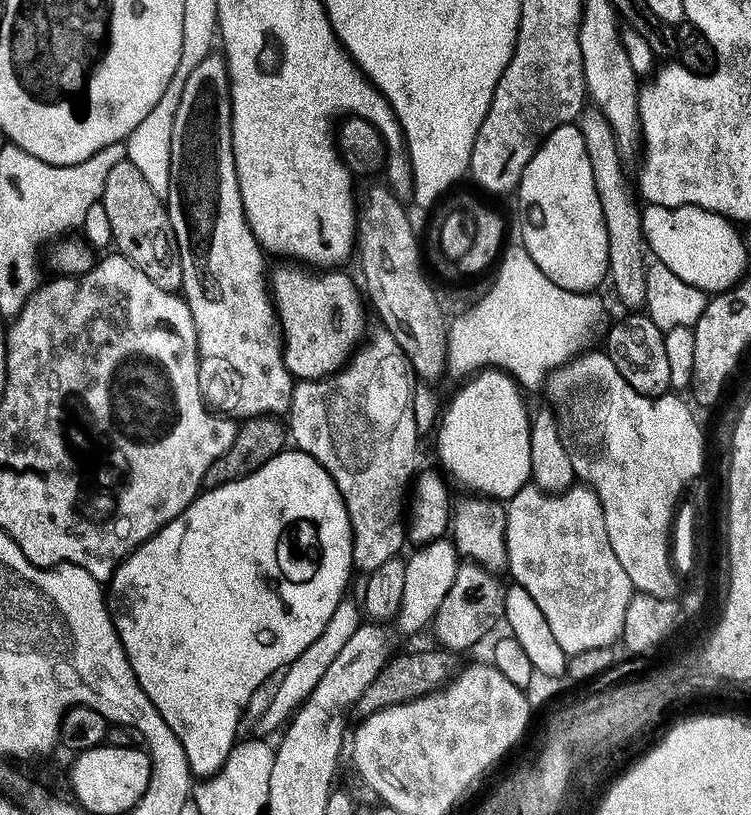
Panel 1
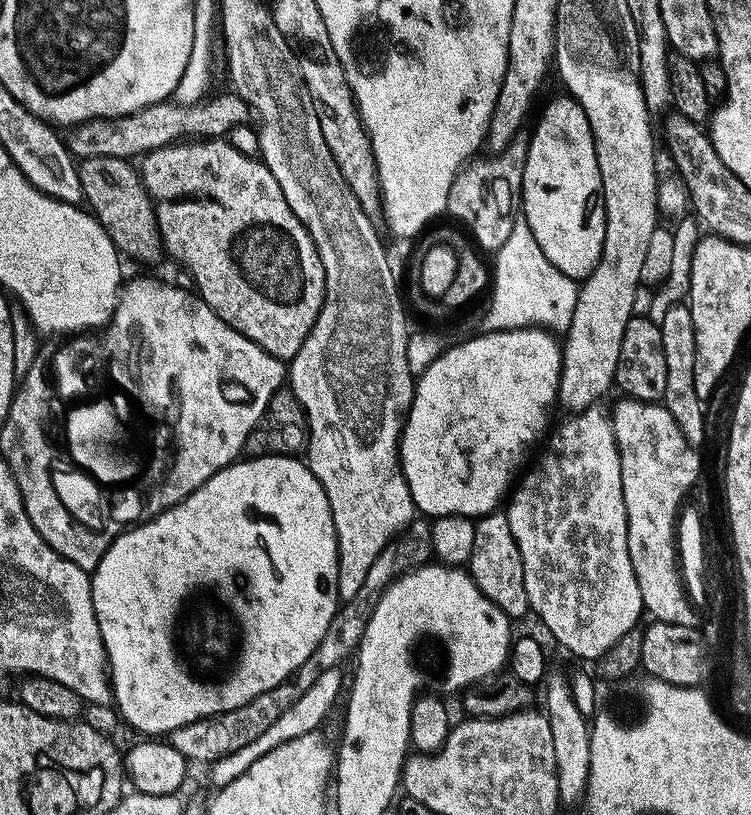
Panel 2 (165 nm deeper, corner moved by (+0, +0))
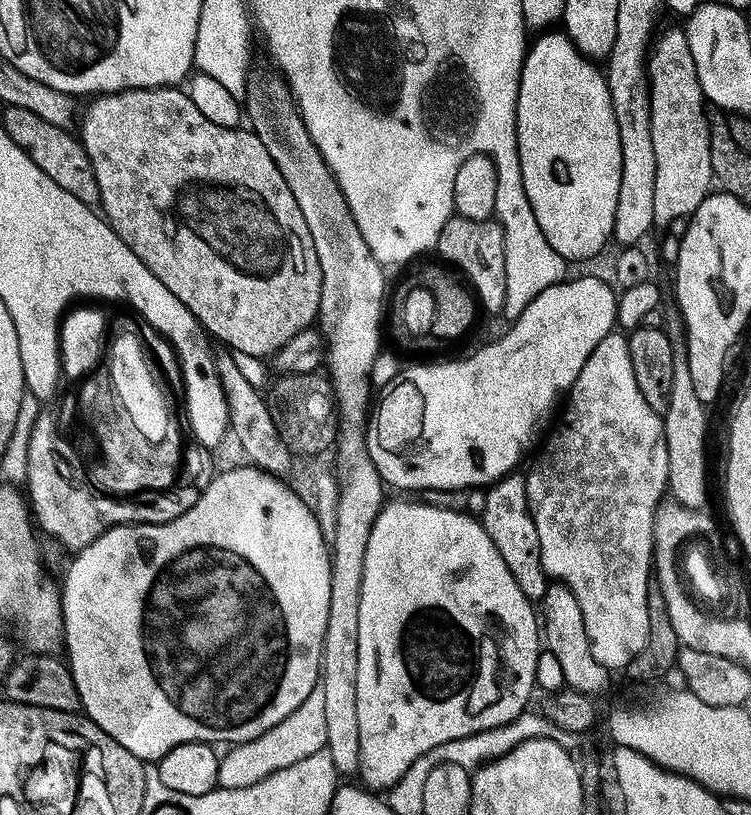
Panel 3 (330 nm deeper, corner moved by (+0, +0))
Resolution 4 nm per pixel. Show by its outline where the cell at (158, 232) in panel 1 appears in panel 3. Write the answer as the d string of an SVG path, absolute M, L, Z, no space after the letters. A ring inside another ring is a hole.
M22 106L5 107L3 111L2 126L6 134L10 134L12 141L28 155L34 166L38 166L38 170L42 170L42 174L46 174L46 178L58 182L58 186L62 186L66 194L74 194L74 198L78 198L83 204L92 206L99 201L100 191L90 158L84 145L69 129L53 126L51 122L38 118L38 114L22 110Z

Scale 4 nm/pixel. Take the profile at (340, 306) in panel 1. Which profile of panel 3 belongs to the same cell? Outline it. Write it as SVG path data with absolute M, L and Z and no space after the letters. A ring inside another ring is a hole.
M169 86L166 88L127 88L125 92L109 92L107 94L97 95L95 98L87 101L88 109L83 109L82 123L79 125L78 139L84 145L86 154L92 163L94 170L94 178L98 182L98 190L100 198L99 207L102 209L102 215L111 228L116 231L118 238L122 238L122 242L126 242L126 246L130 246L130 250L134 250L134 254L138 254L138 258L142 258L142 262L146 262L146 266L150 270L150 274L154 274L154 278L158 278L158 282L162 282L162 286L166 286L166 290L170 290L170 294L174 294L185 304L190 310L190 314L196 316L196 323L200 325L203 331L207 332L209 337L220 339L221 345L227 346L233 353L241 352L242 354L250 354L261 358L271 357L286 346L286 342L290 342L290 338L294 338L304 328L313 327L314 321L320 314L320 299L322 298L322 266L318 262L318 254L314 250L314 238L310 236L310 226L306 226L306 218L302 216L302 210L298 208L298 202L294 200L294 194L290 192L290 186L286 184L286 178L282 176L282 170L278 170L278 166L274 162L274 158L270 158L270 150L266 150L266 146L262 146L262 138L258 138L255 132L244 128L227 128L224 124L219 124L216 120L211 120L186 93L183 87Z

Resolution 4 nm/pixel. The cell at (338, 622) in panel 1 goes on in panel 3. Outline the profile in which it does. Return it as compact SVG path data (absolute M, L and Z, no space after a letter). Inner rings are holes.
M314 694L298 706L298 710L284 719L278 727L271 727L256 740L245 744L238 744L227 749L228 753L220 756L220 769L218 770L217 785L221 788L238 790L242 786L254 786L254 782L262 782L270 774L294 766L314 753L325 749L326 738L326 706L320 695Z

